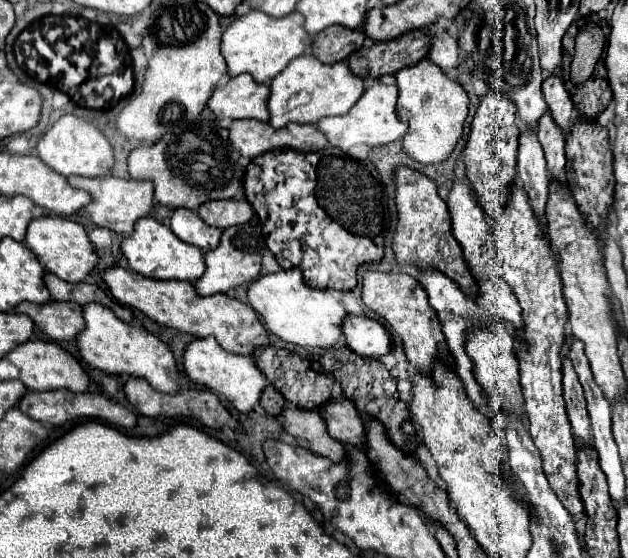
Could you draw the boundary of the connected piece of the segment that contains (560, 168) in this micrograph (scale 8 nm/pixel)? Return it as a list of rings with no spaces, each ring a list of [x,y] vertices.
[[[545,113],[537,127],[537,139],[541,141],[549,177],[561,185],[565,185],[565,137],[561,129],[553,123],[551,115]]]

